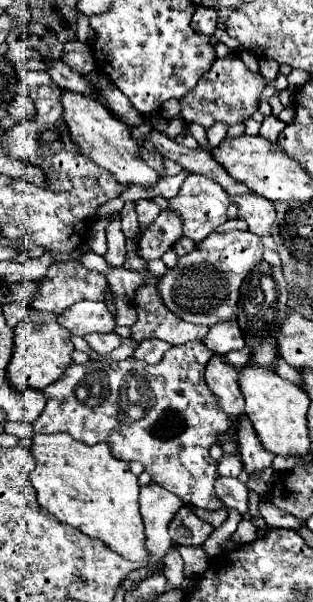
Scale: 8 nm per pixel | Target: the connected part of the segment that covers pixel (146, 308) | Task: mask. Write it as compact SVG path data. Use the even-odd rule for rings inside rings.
M156 278L138 290L134 308L138 312L138 322L132 326L132 338L138 342L158 338L172 346L180 346L190 340L202 340L208 334L208 326L196 326L174 318L156 294Z

